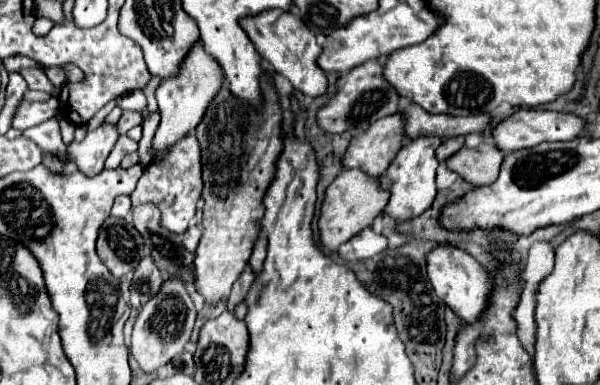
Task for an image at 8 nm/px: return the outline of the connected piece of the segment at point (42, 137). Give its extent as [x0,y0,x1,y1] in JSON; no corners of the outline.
[24,117,70,165]

